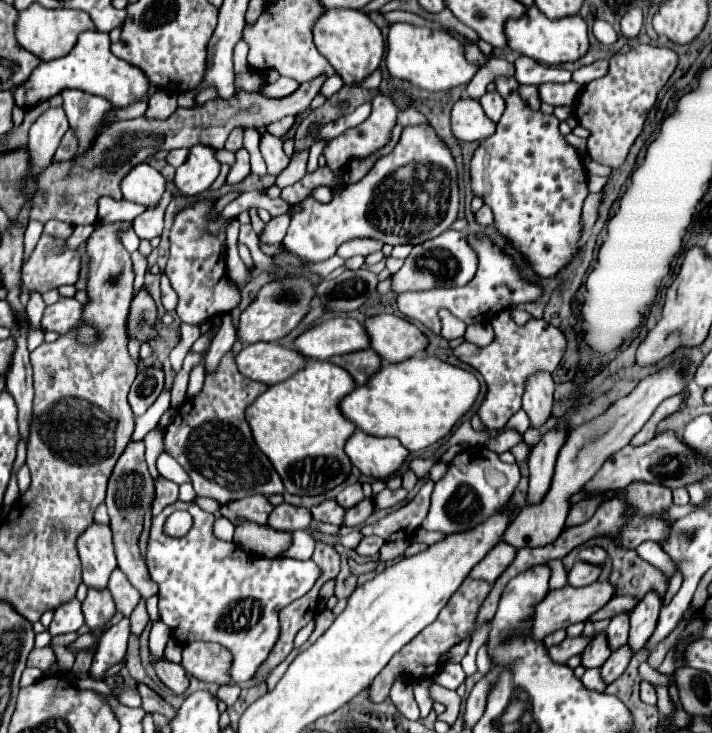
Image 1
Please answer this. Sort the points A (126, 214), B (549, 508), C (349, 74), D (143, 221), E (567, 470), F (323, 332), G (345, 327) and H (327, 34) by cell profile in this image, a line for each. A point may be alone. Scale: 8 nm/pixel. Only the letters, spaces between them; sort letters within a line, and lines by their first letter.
A
B E
C H
D
F G

